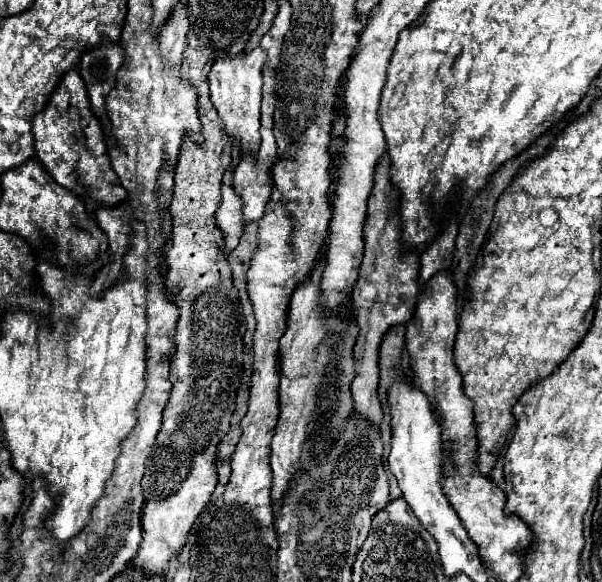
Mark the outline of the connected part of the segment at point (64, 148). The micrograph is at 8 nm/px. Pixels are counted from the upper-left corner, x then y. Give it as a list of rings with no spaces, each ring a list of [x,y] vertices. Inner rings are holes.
[[[70,71],[64,75],[56,91],[52,93],[48,105],[34,117],[32,133],[36,141],[36,157],[48,169],[52,179],[62,187],[68,187],[74,195],[88,195],[100,205],[114,207],[126,199],[126,191],[118,181],[118,175],[112,171],[104,131],[100,121],[92,117],[92,109],[88,107],[88,93],[84,81],[78,71]],[[74,107],[80,111],[80,119],[70,119],[68,109]]]

